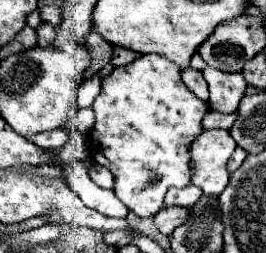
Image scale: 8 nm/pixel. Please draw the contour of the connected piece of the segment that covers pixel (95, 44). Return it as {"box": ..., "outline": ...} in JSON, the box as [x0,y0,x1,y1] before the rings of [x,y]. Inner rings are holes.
{"box":[87,31,113,77],"outline":[[[91,31],[87,37],[87,47],[91,49],[91,69],[87,71],[87,77],[91,77],[91,73],[101,71],[101,67],[111,61],[113,45],[103,41],[103,37],[99,37],[99,33]]]}

